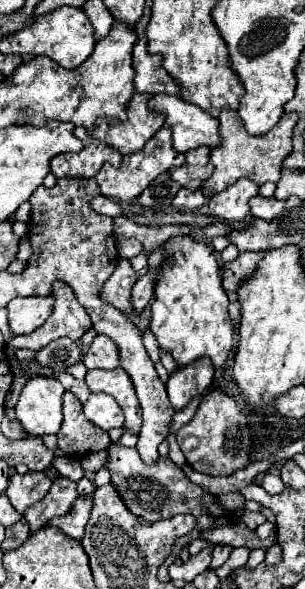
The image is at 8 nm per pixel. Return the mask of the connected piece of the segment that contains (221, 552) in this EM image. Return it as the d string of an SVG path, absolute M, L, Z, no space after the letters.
M220 543L220 545L216 545L214 547L214 557L212 557L212 569L216 569L216 567L220 567L228 557L230 557L230 553L232 553L232 547L228 547L228 545L224 545L224 543Z

